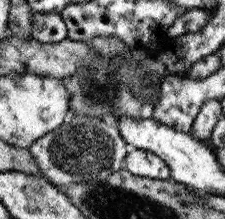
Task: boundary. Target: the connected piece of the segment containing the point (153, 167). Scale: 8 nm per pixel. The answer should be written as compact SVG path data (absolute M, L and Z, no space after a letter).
M130 148L123 168L133 175L154 180L166 180L170 176L169 166L156 153L143 148Z

